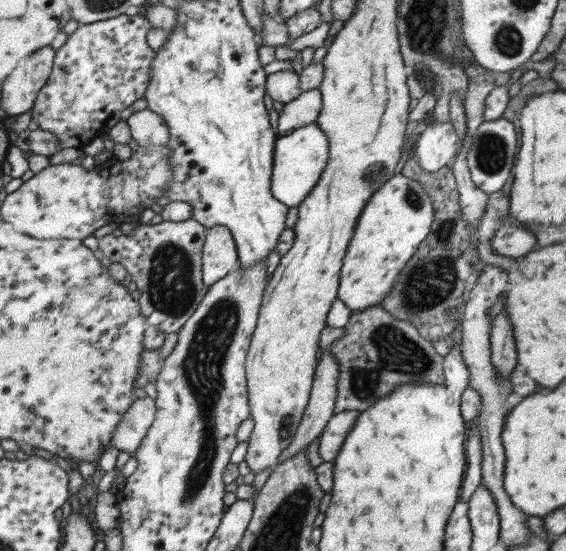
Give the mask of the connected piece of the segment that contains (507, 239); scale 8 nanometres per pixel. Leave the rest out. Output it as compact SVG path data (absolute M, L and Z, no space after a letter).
M502 224L496 229L490 245L494 252L504 257L520 257L538 247L532 231L519 226Z

